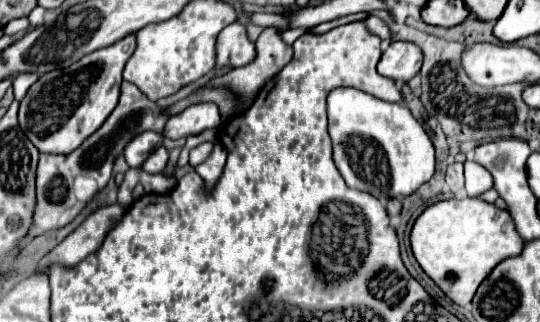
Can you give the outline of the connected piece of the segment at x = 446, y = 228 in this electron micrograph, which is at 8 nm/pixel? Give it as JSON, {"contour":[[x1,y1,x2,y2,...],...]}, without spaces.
{"contour":[[450,198,430,204,414,222,410,246,420,268,456,304,466,306,488,272,504,258,518,256,524,240,518,236,506,210,480,198]]}

